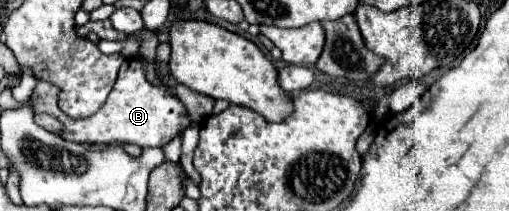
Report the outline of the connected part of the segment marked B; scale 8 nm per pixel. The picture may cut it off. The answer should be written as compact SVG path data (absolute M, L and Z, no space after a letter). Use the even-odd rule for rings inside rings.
M127 58L119 70L119 78L115 82L115 88L111 90L107 102L89 118L69 118L63 114L57 106L57 94L59 88L51 86L49 82L37 80L37 86L31 96L31 104L35 112L45 112L55 116L63 122L65 132L63 138L79 144L137 144L141 148L161 148L169 144L173 138L181 136L185 128L189 128L191 118L185 110L185 106L179 102L177 96L173 96L163 84L151 84L145 76L145 66L139 58Z

